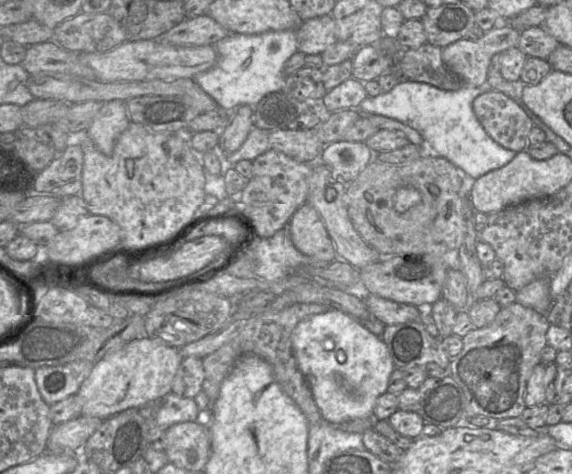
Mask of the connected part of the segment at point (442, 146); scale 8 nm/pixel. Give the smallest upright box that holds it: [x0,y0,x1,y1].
[359,79,517,179]

